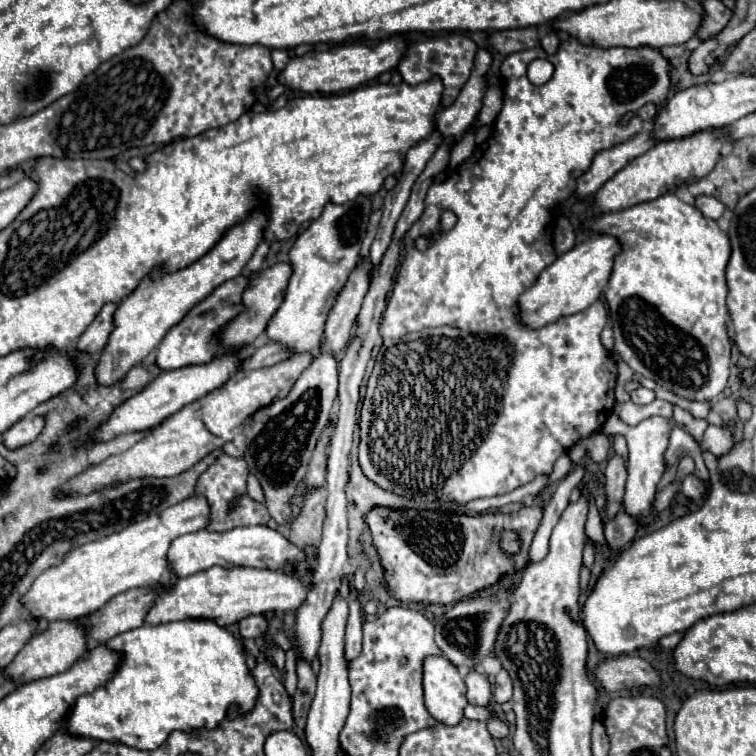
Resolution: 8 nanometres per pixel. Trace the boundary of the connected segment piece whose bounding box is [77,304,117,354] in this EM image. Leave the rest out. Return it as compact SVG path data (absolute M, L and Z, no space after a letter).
M105 304L103 306L103 310L93 320L93 324L79 338L79 342L77 342L79 352L95 354L95 352L101 352L105 348L105 344L109 340L109 334L113 330L113 314L115 314L115 310L117 310L115 304Z

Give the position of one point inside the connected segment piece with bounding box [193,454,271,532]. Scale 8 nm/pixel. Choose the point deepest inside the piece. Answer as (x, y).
(224, 484)

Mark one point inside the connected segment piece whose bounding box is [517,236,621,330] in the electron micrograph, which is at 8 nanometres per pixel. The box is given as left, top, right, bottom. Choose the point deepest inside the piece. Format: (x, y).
(575, 280)

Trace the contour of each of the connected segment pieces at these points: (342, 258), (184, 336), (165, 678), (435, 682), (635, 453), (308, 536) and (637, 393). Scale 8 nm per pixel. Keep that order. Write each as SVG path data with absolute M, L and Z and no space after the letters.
M359 196L345 204L327 204L323 214L311 222L307 232L297 236L289 252L293 274L285 290L285 300L267 324L267 336L271 342L289 348L293 356L315 352L319 348L327 314L335 304L335 294L345 286L357 264L369 214L371 200L367 196Z
M237 276L233 280L227 280L219 288L215 288L211 296L207 296L203 302L199 302L177 326L173 326L167 332L167 336L163 338L163 342L157 348L155 364L161 370L177 370L177 368L191 366L191 364L209 364L217 352L215 334L219 332L219 328L223 324L227 324L231 318L235 318L243 310L241 294L243 294L245 286L247 286L247 276Z
M179 620L159 626L139 626L129 632L117 634L103 642L105 648L123 654L111 680L89 694L75 700L67 720L65 732L77 738L103 740L111 744L125 744L139 750L159 748L173 730L197 730L197 728L217 728L227 716L229 704L237 702L239 710L247 712L255 706L259 690L249 674L243 654L243 642L229 634L225 628L211 620Z
M427 656L423 660L423 688L425 688L425 706L437 722L455 726L463 718L463 708L467 706L465 682L459 670L445 656Z
M611 414L607 418L607 424L603 426L605 434L623 434L629 446L629 462L627 462L627 484L625 484L625 496L623 496L623 506L625 512L633 516L643 516L643 524L649 524L653 514L651 514L651 500L653 500L653 490L657 490L657 484L665 472L665 450L669 442L669 432L671 426L667 418L663 416L651 416L637 426L627 426L625 422L619 420L617 414Z
M317 488L315 492L309 494L299 516L291 522L289 542L293 542L297 548L317 546L321 542L325 502L327 502L327 488Z
M637 388L631 392L631 401L637 405L646 405L655 400L655 392L649 388Z

